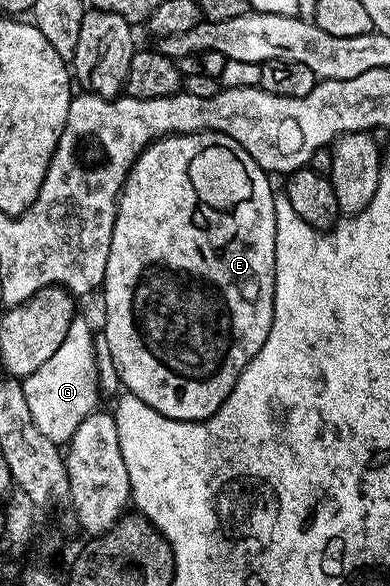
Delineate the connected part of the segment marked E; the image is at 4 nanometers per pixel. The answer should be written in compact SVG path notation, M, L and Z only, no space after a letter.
M176 133L148 145L127 173L123 190L115 203L113 239L109 243L109 263L101 286L103 293L103 337L107 340L107 353L117 376L123 380L122 388L137 395L153 411L178 421L204 421L212 417L233 391L241 371L261 351L261 343L273 327L275 302L275 225L276 190L271 190L272 178L229 135L220 133Z

